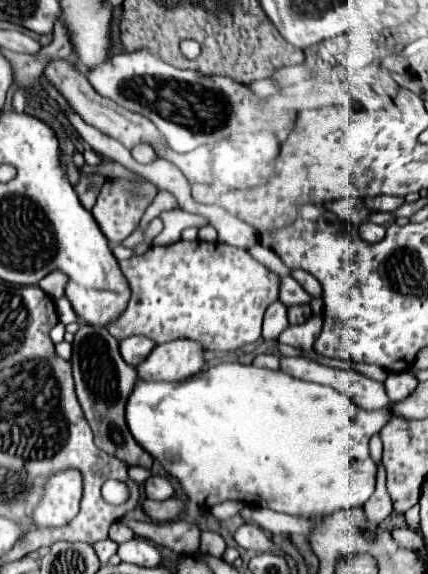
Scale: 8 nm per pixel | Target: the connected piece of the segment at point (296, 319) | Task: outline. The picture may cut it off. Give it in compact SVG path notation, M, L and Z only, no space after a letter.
M302 305L302 307L290 307L290 309L288 309L290 325L300 325L300 323L308 321L310 315L312 315L312 311L310 311L308 305Z

